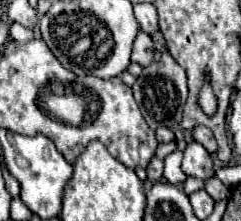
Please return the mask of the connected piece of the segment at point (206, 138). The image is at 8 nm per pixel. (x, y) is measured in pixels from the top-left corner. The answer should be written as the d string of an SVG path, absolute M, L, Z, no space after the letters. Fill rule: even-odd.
M195 126L193 128L193 140L203 144L209 154L213 154L217 150L217 142L215 142L215 138L207 126Z

